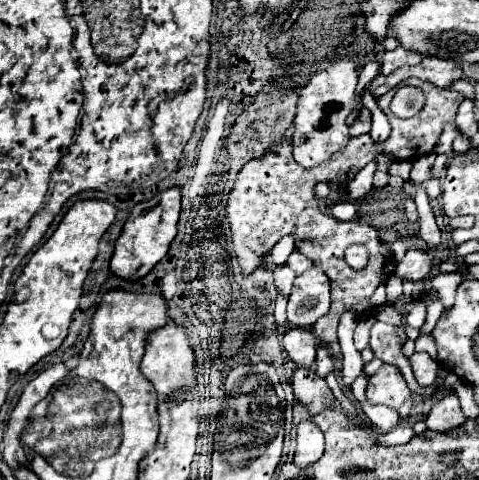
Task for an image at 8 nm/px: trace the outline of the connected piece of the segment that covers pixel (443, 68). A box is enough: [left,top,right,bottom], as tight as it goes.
[371,57,463,99]

